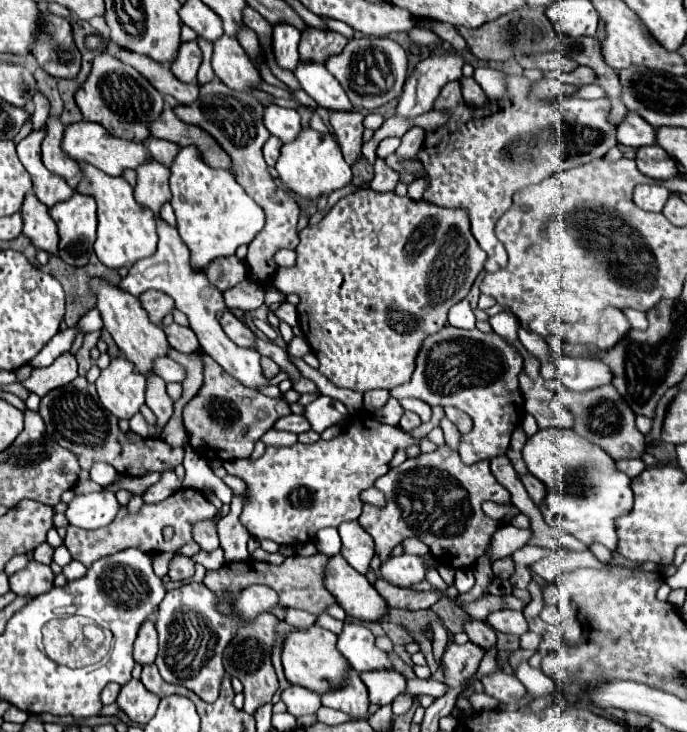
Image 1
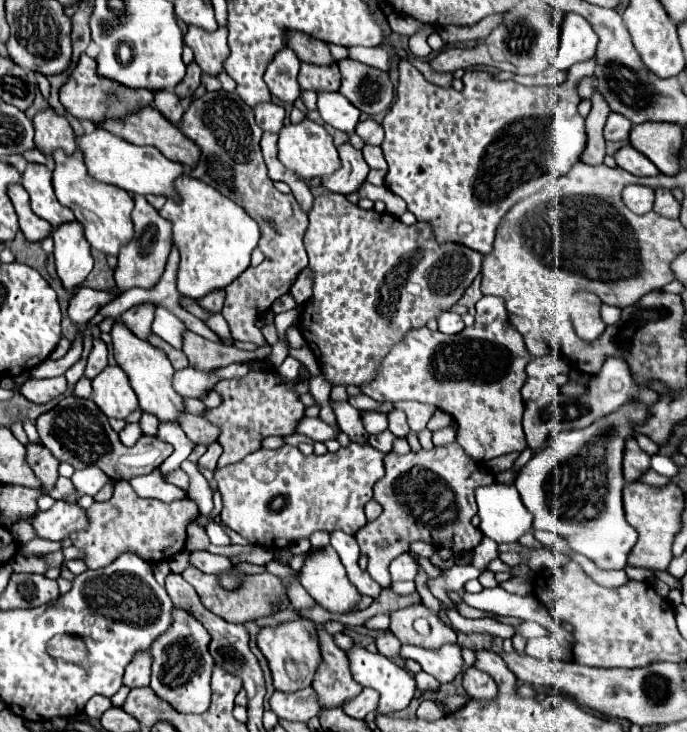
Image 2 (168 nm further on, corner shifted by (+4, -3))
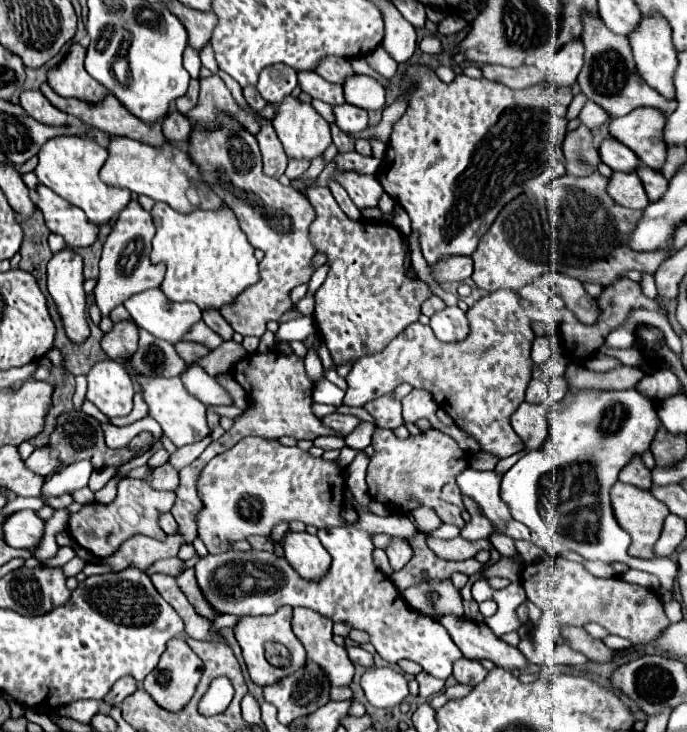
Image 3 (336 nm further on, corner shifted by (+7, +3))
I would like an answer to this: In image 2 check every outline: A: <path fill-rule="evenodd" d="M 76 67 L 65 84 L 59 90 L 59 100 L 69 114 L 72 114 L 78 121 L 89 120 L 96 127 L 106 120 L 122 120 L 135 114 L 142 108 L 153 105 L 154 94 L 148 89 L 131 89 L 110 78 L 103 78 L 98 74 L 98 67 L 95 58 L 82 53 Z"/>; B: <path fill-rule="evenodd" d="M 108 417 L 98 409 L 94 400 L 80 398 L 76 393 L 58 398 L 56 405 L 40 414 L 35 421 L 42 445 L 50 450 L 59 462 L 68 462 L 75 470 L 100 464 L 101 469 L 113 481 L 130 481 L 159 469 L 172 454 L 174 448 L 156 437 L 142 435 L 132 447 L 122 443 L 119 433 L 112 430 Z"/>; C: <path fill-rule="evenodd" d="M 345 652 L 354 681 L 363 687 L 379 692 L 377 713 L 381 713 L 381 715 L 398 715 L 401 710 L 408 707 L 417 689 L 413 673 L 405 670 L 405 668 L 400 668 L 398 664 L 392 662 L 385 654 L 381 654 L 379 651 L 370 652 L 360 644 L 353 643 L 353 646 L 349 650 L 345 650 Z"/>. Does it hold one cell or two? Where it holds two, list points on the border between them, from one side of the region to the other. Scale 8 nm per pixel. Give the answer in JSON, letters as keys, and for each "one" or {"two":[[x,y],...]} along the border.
{"A":"one","B":"one","C":"one"}

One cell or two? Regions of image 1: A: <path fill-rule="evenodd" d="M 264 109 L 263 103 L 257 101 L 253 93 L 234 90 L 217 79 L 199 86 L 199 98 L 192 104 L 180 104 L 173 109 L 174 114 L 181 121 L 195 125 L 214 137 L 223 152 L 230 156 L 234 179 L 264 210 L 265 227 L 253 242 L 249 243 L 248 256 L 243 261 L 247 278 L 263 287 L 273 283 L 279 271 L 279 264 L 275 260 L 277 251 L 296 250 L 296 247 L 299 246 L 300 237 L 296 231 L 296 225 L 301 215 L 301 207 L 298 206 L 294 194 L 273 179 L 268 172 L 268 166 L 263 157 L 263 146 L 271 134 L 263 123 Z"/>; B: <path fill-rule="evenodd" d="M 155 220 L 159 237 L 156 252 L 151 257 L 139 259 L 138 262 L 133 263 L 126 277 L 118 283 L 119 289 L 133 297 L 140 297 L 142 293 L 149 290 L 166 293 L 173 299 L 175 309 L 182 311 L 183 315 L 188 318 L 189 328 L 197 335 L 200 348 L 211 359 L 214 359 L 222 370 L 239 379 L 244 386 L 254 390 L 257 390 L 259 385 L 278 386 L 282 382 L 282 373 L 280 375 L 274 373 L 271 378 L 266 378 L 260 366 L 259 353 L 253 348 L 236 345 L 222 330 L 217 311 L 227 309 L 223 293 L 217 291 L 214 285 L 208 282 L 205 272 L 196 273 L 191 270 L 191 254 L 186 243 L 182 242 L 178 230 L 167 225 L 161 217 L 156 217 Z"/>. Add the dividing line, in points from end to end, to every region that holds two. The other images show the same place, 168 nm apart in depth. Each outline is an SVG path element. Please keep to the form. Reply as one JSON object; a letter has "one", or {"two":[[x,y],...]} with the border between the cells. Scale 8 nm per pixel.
{"A":"one","B":"one"}

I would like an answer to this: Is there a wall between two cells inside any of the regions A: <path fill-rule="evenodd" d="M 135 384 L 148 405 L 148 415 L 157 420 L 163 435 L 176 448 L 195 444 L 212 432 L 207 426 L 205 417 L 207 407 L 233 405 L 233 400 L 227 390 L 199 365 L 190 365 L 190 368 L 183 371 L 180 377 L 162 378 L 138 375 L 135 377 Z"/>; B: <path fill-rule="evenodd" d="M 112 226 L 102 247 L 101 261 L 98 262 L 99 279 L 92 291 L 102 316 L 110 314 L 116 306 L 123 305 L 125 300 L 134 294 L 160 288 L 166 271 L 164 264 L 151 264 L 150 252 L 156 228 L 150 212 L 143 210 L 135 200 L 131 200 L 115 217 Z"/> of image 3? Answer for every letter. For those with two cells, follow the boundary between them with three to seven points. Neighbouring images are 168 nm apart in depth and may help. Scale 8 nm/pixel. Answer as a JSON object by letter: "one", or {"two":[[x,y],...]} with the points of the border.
{"A":{"two":[[180,377],[184,388],[206,407]]},"B":"one"}

